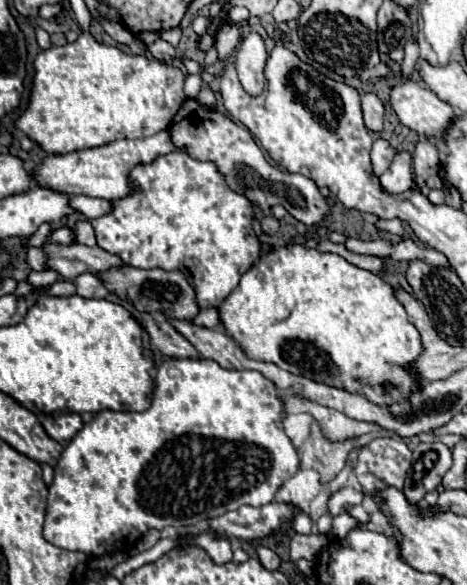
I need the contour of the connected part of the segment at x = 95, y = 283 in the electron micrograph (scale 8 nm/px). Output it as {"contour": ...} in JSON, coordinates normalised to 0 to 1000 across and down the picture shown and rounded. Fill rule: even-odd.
{"contour":[[[195,467],[169,470],[156,484],[161,484],[165,501],[169,501],[173,508],[199,508],[199,501],[203,501],[212,491],[221,491],[221,480],[216,480],[212,474],[195,470]]]}

